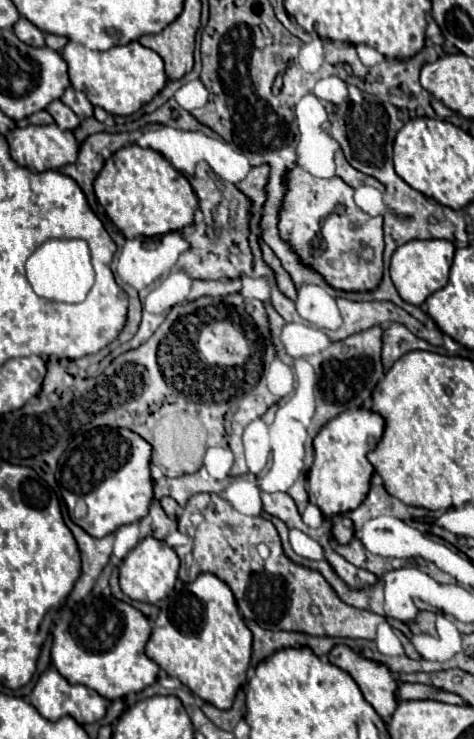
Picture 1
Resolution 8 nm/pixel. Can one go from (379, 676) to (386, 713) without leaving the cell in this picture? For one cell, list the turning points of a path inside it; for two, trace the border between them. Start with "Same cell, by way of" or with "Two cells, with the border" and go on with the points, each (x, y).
Same cell, by way of (376, 692)

